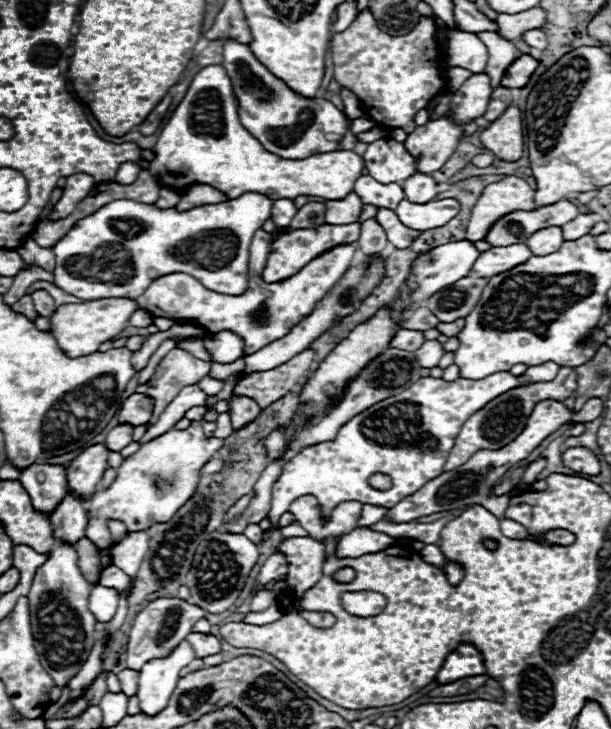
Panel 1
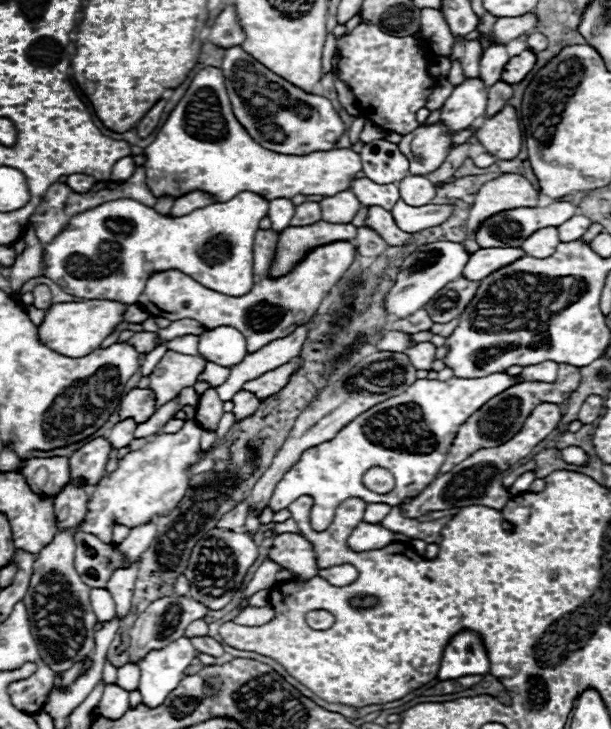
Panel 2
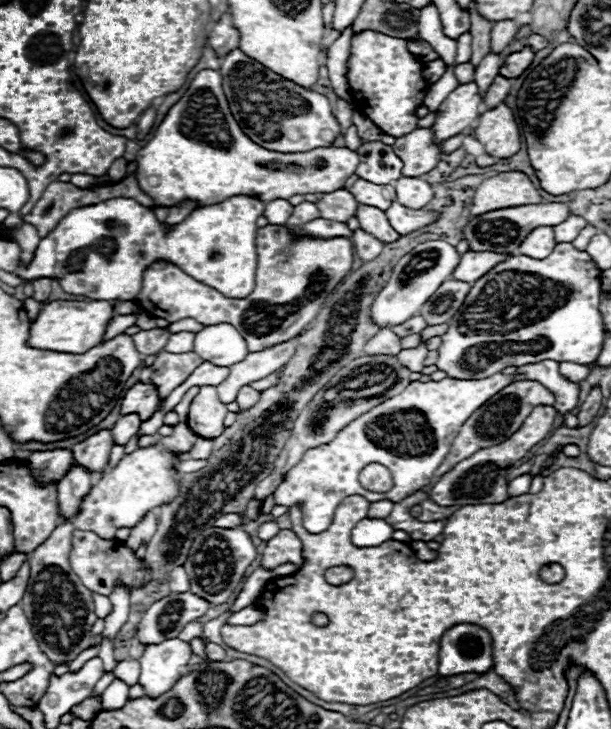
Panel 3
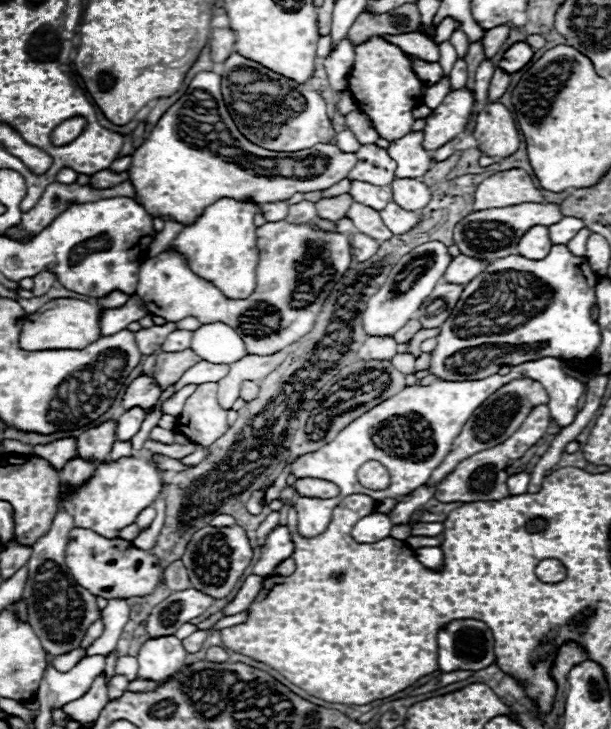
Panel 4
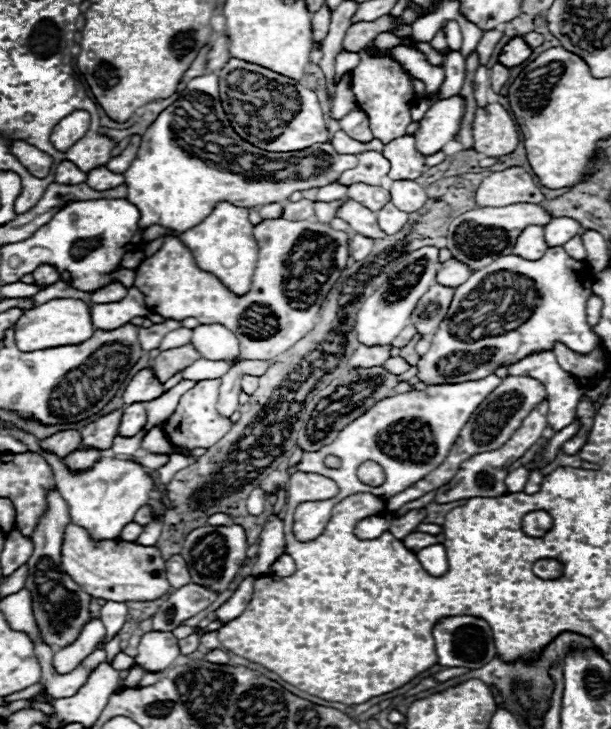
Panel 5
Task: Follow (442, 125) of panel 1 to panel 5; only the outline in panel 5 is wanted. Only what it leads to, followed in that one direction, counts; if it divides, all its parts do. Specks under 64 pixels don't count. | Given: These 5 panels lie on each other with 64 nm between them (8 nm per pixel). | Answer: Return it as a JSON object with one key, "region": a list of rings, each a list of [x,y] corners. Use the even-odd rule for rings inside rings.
{"region":[[[412,134],[388,142],[382,154],[392,164],[388,174],[392,180],[416,180],[418,176],[422,176],[422,170],[426,168],[426,158],[420,152],[416,152],[416,138]]]}

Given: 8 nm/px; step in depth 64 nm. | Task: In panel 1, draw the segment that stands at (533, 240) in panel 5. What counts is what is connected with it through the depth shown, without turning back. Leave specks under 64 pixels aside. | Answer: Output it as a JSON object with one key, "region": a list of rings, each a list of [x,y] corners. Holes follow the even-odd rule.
{"region":[[[550,226],[550,228],[542,228],[538,232],[534,232],[526,244],[532,250],[534,256],[548,256],[552,252],[556,252],[564,242],[562,236],[562,228],[560,226]]]}

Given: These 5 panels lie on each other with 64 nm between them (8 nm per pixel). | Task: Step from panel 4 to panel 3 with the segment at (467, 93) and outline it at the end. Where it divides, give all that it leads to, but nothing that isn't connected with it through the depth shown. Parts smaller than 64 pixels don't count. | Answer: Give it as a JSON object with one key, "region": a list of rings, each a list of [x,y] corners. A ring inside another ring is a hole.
{"region":[[[476,82],[460,84],[454,92],[450,92],[442,106],[436,110],[436,122],[432,126],[436,140],[448,140],[470,128],[470,124],[480,116],[482,102],[484,98],[478,92]]]}

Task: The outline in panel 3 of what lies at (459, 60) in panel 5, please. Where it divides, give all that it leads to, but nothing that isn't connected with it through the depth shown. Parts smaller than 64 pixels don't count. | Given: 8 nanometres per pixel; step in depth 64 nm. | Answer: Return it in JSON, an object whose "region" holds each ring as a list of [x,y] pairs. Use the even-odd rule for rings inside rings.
{"region":[[[470,62],[460,64],[460,66],[456,66],[456,68],[454,68],[454,74],[456,74],[456,78],[458,78],[458,82],[460,82],[460,84],[472,82],[472,80],[474,80],[474,66],[472,66]]]}

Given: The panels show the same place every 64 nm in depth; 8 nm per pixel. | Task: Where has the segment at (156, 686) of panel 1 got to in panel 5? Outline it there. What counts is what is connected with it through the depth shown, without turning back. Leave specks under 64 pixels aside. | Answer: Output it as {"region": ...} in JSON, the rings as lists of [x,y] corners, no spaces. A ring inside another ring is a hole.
{"region":[[[148,632],[138,644],[136,664],[146,672],[164,672],[174,664],[178,656],[182,654],[172,632]]]}

